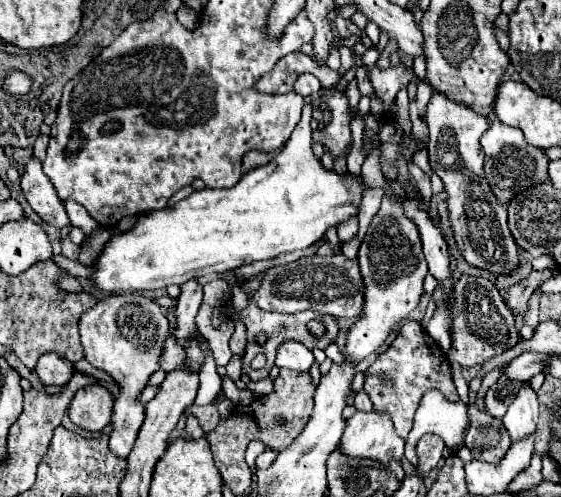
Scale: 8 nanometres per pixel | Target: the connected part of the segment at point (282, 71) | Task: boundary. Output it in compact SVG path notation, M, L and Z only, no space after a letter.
M297 50L285 58L281 58L271 72L261 76L261 80L257 82L257 88L261 92L267 92L267 94L287 94L293 90L293 84L299 76L299 70L301 70L301 74L303 72L315 74L317 64L313 62L311 56Z

